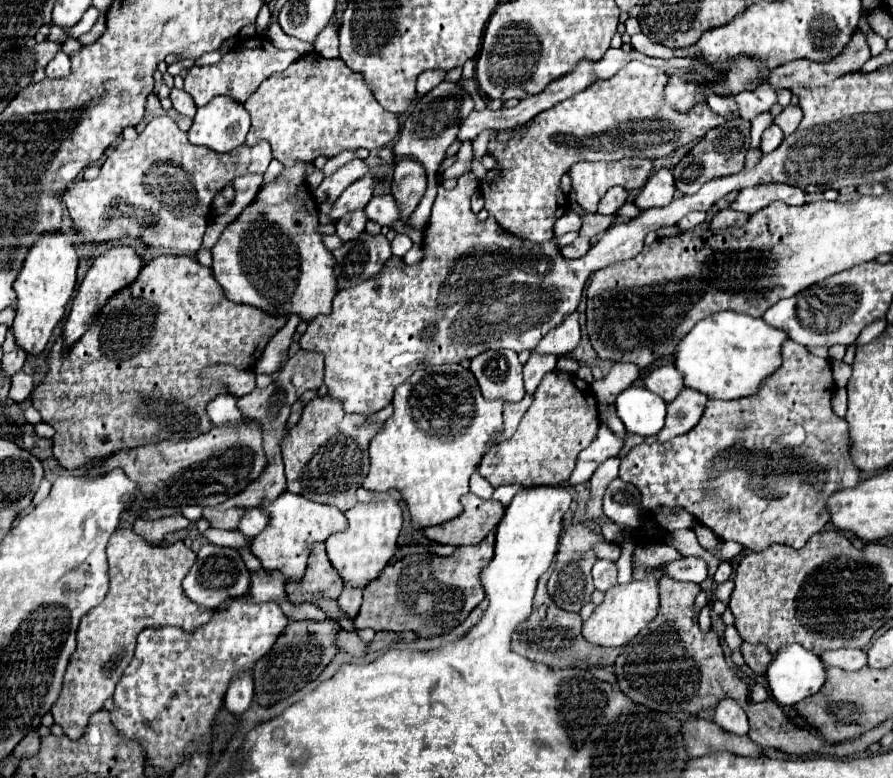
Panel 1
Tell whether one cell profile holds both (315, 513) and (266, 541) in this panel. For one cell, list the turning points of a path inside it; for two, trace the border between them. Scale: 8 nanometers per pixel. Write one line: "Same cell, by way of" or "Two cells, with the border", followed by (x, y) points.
Same cell, by way of (300, 527), (275, 541)

